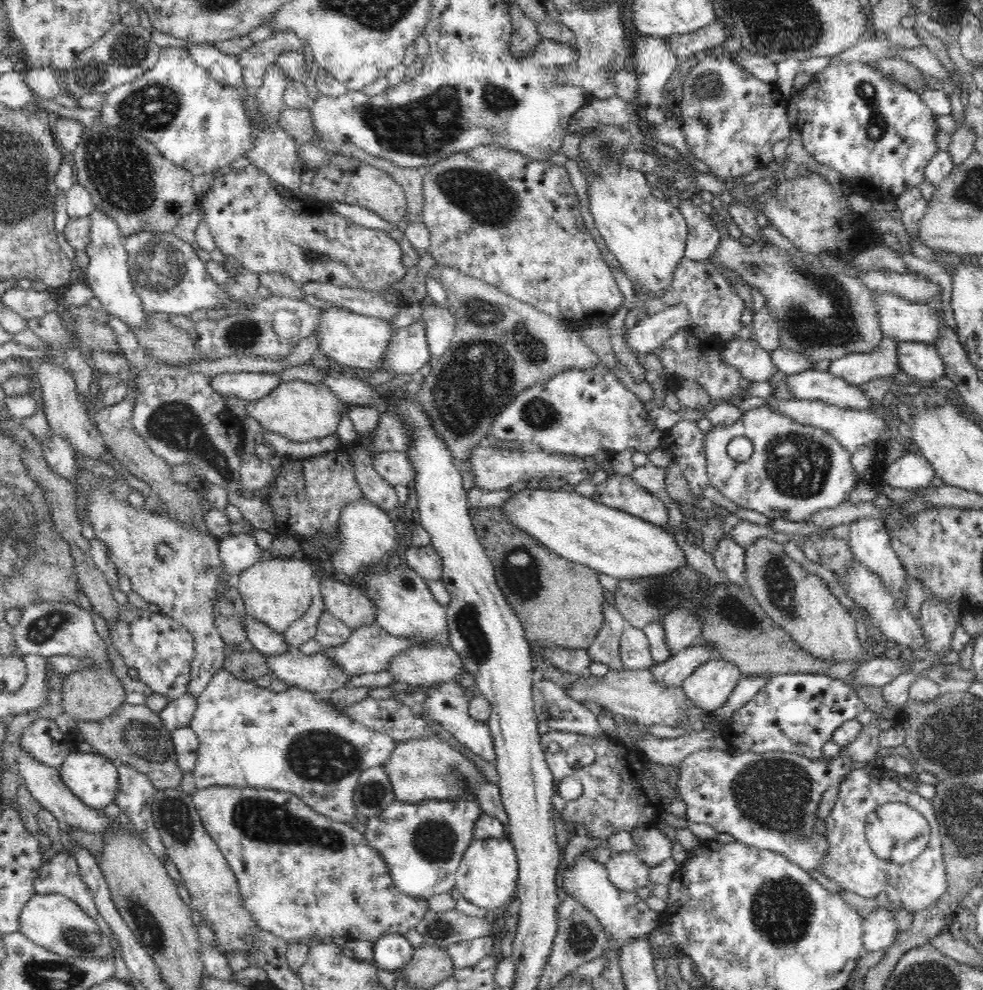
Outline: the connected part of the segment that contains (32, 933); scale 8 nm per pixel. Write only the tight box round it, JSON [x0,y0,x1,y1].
[19,893,114,958]

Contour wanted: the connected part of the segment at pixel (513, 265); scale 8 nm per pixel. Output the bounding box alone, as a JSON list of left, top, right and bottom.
[423,146,624,331]

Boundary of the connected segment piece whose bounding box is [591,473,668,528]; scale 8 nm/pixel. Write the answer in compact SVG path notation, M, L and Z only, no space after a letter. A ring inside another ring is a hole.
M615 473L595 485L594 501L641 518L650 524L667 528L668 509L664 502L636 484L632 475Z

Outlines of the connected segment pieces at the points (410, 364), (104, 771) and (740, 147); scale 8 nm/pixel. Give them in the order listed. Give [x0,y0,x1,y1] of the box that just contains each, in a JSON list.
[[382,322,431,375],[59,750,119,809],[682,54,793,179]]

